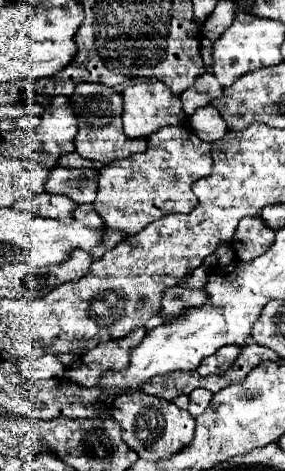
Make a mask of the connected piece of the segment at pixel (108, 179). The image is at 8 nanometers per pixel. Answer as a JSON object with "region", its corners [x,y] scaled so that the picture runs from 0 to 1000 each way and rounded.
{"region":[[[653,265],[575,270],[519,295],[512,325],[400,342],[344,363],[344,418],[330,444],[386,486],[470,499],[540,465],[596,452],[674,448],[695,435],[674,393],[695,380],[730,376],[744,359],[737,304],[702,299]]]}

